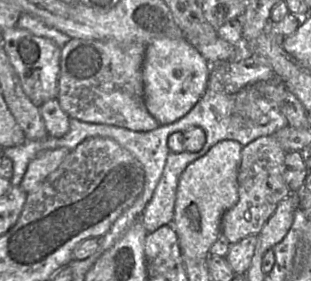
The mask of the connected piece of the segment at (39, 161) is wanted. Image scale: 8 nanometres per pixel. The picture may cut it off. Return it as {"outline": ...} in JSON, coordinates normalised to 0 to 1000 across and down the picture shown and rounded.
{"outline":[[[180,527],[125,541],[93,580],[61,662],[64,673],[84,690],[116,676],[190,594],[222,541],[225,534],[212,527]]]}

